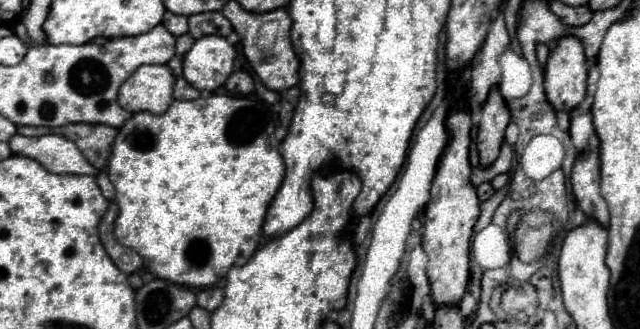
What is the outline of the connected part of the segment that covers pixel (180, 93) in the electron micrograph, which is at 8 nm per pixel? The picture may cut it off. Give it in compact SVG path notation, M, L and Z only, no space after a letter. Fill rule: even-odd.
M178 77L174 83L174 99L198 99L202 93L198 89L192 89L184 77Z

